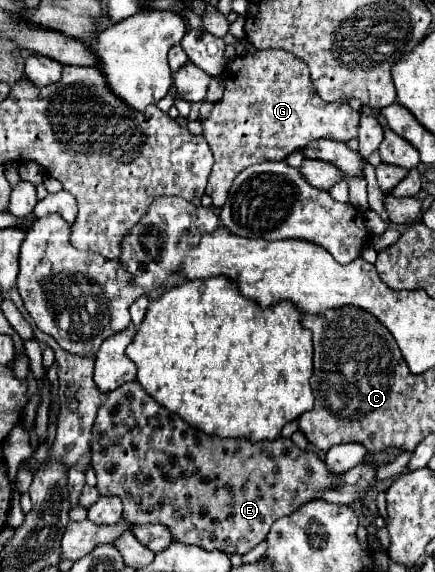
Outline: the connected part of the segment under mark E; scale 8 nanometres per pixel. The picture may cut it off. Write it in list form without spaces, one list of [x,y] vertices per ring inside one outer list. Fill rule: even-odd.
[[[129,382],[123,384],[121,388],[117,388],[115,392],[107,394],[105,404],[99,408],[99,414],[95,418],[93,424],[93,436],[91,436],[91,466],[97,474],[97,490],[101,496],[117,496],[123,502],[123,518],[129,520],[131,524],[163,524],[165,528],[169,528],[173,540],[183,542],[183,544],[197,544],[205,550],[221,550],[225,554],[245,554],[251,548],[255,548],[259,542],[263,542],[269,534],[269,528],[275,520],[289,516],[291,512],[295,512],[299,506],[303,506],[305,502],[321,496],[327,488],[333,488],[333,484],[337,482],[339,476],[331,476],[325,470],[325,464],[317,458],[317,454],[313,452],[305,452],[299,450],[291,440],[287,438],[277,438],[277,440],[263,440],[257,444],[247,442],[245,438],[215,438],[215,436],[207,436],[199,430],[195,430],[193,426],[189,426],[187,422],[181,420],[181,416],[169,412],[167,408],[163,408],[161,404],[157,404],[143,388],[139,382]]]

